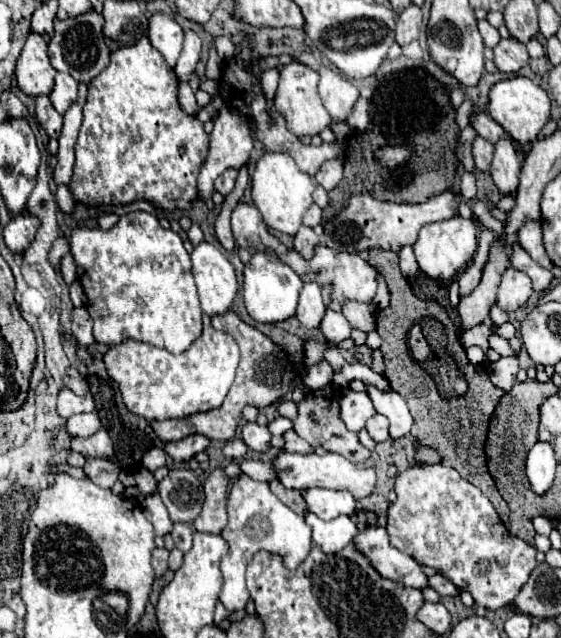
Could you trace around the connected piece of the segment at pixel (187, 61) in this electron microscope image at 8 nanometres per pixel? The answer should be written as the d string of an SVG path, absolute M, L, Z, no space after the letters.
M187 31L183 41L183 51L177 59L177 65L173 67L179 81L189 81L189 77L195 73L195 65L199 57L201 57L201 39L195 31Z

